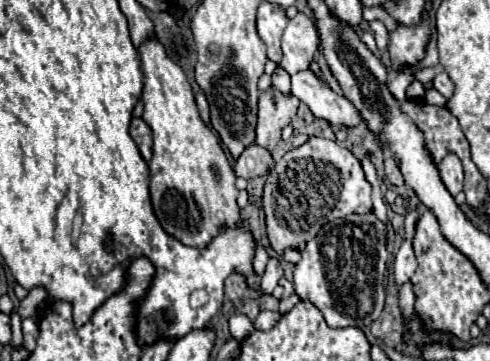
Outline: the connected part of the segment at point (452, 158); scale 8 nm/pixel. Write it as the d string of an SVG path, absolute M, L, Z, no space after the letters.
M454 153L446 155L442 159L442 163L438 165L438 171L440 171L440 179L446 185L446 189L450 191L450 195L456 197L462 191L462 181L464 181L460 159Z

